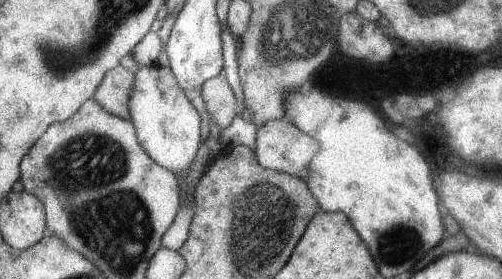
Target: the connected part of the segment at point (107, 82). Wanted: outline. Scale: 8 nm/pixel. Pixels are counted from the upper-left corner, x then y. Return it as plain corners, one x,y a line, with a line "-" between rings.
123,66
109,71
99,90
94,95
94,99
112,113
125,120
130,120
130,109
128,109
128,99
132,91
135,73

